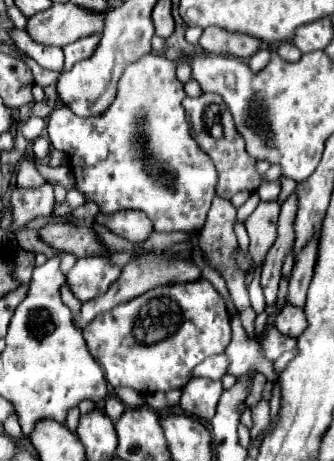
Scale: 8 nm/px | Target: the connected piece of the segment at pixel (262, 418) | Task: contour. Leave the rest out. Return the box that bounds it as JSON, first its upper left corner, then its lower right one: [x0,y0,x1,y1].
[250,382,272,438]

